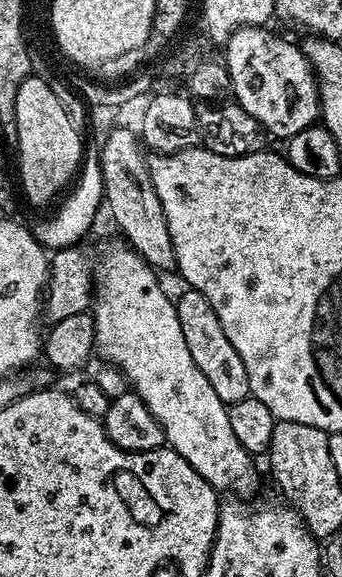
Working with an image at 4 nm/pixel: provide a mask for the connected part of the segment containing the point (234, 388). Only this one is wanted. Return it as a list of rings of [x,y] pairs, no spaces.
[[[184,289],[180,299],[178,295],[175,300],[175,305],[182,333],[186,337],[186,345],[190,349],[190,357],[194,357],[200,372],[207,377],[210,385],[214,385],[214,393],[218,393],[218,397],[222,397],[222,401],[229,405],[249,398],[246,365],[242,365],[242,357],[238,357],[238,353],[230,345],[218,321],[218,313],[214,313],[210,301],[206,301],[202,293]]]

